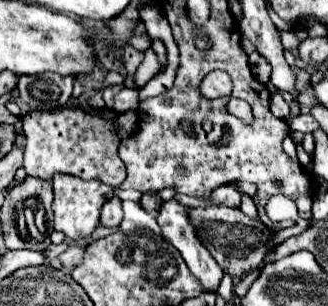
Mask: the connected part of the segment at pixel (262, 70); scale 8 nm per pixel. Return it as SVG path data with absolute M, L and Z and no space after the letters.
M259 57L259 61L257 61L255 67L253 67L253 73L257 75L257 79L259 79L261 83L267 83L269 77L271 77L271 63L269 63L265 57Z

